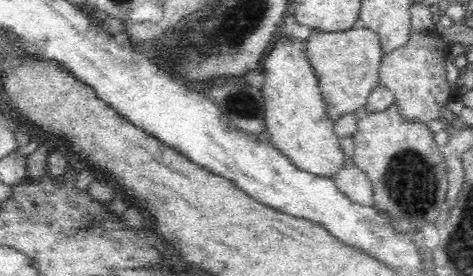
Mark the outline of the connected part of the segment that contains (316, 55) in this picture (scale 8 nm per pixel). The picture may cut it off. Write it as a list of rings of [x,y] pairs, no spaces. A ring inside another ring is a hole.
[[[361,25],[346,31],[311,31],[306,40],[306,53],[319,81],[327,115],[335,121],[345,114],[360,114],[369,95],[379,85],[379,69],[383,51],[379,35]]]

